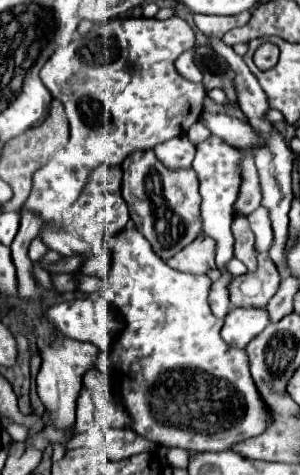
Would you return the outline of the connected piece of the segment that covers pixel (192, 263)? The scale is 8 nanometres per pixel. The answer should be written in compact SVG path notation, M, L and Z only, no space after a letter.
M198 235L190 245L186 245L182 251L178 251L174 257L170 257L170 267L184 271L184 273L206 273L216 267L216 243L208 239L206 235Z

